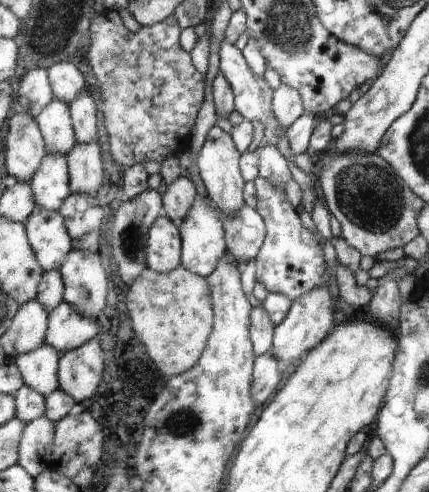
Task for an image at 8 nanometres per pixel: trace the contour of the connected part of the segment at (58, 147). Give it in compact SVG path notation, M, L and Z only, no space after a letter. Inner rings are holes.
M54 97L36 118L46 150L52 154L67 156L77 143L68 106L66 102Z

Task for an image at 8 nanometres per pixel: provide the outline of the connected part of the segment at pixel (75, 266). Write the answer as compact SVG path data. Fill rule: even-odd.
M71 250L59 268L65 281L64 302L96 321L106 308L108 278L97 254Z

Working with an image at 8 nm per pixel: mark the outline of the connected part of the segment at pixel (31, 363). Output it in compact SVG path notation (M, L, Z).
M44 343L37 351L16 356L12 361L26 386L37 389L42 396L47 397L60 388L61 355L53 345Z

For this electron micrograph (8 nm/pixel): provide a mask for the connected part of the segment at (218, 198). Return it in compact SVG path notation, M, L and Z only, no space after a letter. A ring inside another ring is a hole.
M219 126L210 128L206 140L198 156L191 156L186 153L180 157L180 166L186 170L190 166L196 166L200 174L200 179L206 187L209 199L212 200L216 208L220 208L224 214L228 214L228 218L238 216L240 208L245 205L243 198L243 188L245 187L245 179L239 168L240 152L237 145L233 143L233 136L225 132Z

